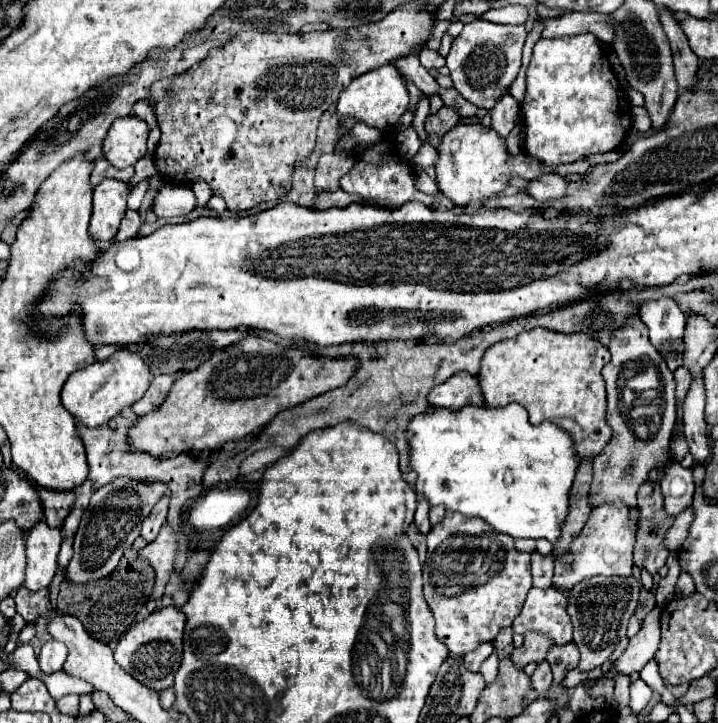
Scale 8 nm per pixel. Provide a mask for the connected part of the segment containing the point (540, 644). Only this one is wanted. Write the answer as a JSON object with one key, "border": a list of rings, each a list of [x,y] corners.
{"border":[[[530,631],[530,633],[524,635],[522,647],[514,649],[510,657],[514,659],[514,665],[518,669],[524,669],[528,663],[540,663],[540,661],[544,661],[544,657],[546,657],[546,653],[548,653],[548,649],[552,645],[554,643],[550,641],[550,637],[544,637],[540,633]]]}

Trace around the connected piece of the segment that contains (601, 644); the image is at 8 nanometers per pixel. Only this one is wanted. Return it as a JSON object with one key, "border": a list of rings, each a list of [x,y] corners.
{"border":[[[594,577],[588,581],[578,583],[572,591],[566,591],[568,597],[568,613],[574,621],[574,643],[578,645],[582,653],[582,661],[578,663],[576,669],[572,669],[566,679],[564,687],[574,689],[578,683],[588,679],[588,673],[602,665],[612,651],[616,649],[618,641],[626,637],[626,627],[628,619],[634,615],[638,597],[640,597],[640,583],[638,579],[630,577]]]}

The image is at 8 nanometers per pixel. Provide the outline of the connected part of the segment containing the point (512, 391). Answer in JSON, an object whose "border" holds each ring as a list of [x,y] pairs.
{"border":[[[544,327],[520,333],[518,337],[504,339],[492,345],[482,357],[480,387],[488,407],[506,407],[508,403],[520,403],[530,413],[530,423],[540,425],[542,421],[554,421],[558,427],[566,429],[574,437],[578,457],[594,457],[610,441],[612,429],[606,425],[606,389],[602,379],[602,367],[610,361],[610,351],[586,333],[556,333]]]}

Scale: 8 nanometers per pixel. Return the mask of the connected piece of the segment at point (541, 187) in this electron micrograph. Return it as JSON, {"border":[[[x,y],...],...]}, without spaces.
{"border":[[[542,175],[538,179],[532,179],[526,193],[538,201],[550,201],[550,199],[562,199],[568,189],[568,181],[562,175]]]}

